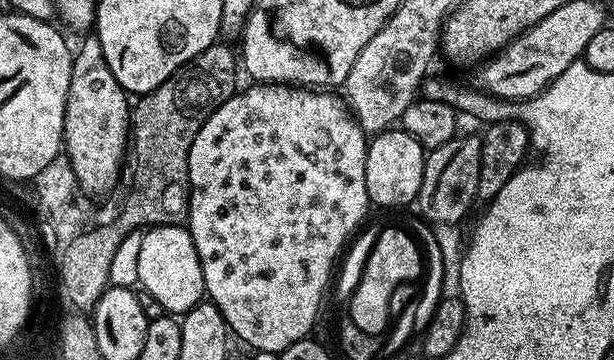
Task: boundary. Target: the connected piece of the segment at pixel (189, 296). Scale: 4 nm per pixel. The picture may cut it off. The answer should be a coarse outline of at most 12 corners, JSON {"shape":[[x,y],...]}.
{"shape":[[185,225],[145,231],[138,278],[167,315],[206,294]]}

